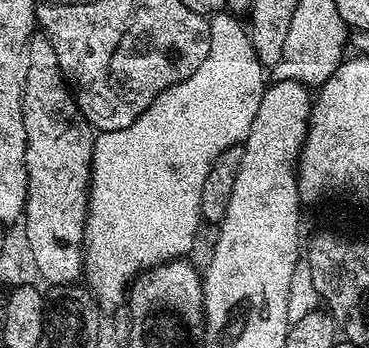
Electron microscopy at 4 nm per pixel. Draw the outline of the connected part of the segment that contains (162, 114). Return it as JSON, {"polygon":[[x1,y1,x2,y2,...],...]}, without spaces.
{"polygon":[[211,23,210,53,196,74,163,90,132,126,95,135,86,233,82,242,84,280,103,313,114,312,127,303,128,286,134,283,139,272,185,257,190,254,186,252,193,250,198,224,203,223,200,190,204,190,204,178,208,178,214,159,224,150,241,145,252,130,256,110,260,110,260,98,268,87,265,75,245,23,235,28]]}

